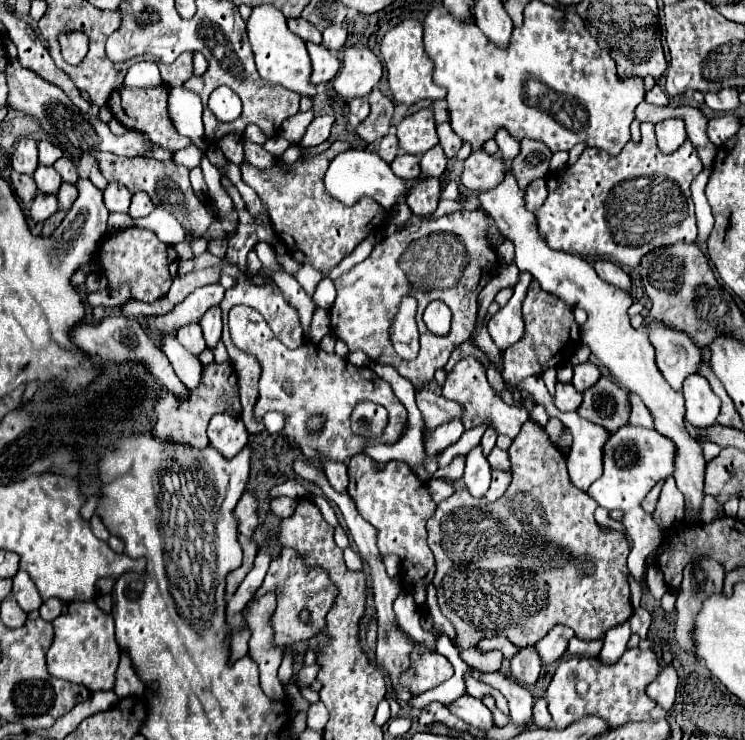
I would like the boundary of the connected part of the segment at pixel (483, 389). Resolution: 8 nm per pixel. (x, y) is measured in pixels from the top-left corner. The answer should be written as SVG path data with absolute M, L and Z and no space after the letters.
M465 357L465 359L461 359L455 365L455 369L447 375L447 381L443 385L443 397L455 399L455 401L459 401L459 403L465 405L465 415L461 419L463 425L465 425L465 429L473 429L473 427L479 427L479 425L483 425L483 423L489 421L489 427L493 427L497 433L509 435L513 439L519 433L521 425L529 419L529 413L527 411L521 411L517 407L507 405L491 389L491 385L487 383L487 377L485 377L485 367L475 357Z

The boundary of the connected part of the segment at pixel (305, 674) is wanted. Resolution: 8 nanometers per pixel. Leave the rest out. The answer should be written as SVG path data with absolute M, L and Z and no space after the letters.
M309 665L309 667L303 667L301 671L299 671L299 675L297 675L297 685L299 687L307 687L307 685L311 685L313 681L315 681L315 675L317 675L317 665Z

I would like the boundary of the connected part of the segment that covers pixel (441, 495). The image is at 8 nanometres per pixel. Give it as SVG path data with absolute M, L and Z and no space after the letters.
M431 479L431 481L427 481L427 489L429 489L431 499L435 503L441 503L443 499L447 499L455 491L453 485L449 481L443 481L443 479Z

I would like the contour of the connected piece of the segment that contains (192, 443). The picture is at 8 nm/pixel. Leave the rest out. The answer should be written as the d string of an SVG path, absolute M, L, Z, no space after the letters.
M211 363L205 367L203 371L203 381L197 389L191 391L189 401L177 401L173 397L173 393L169 393L167 389L157 391L157 423L153 427L153 431L157 433L157 437L171 445L171 443L179 443L179 445L187 445L187 447L195 447L195 449L205 449L209 445L207 439L207 423L215 413L231 413L231 415L239 415L241 413L241 403L239 403L239 387L237 387L237 375L235 369L231 367L231 363Z

